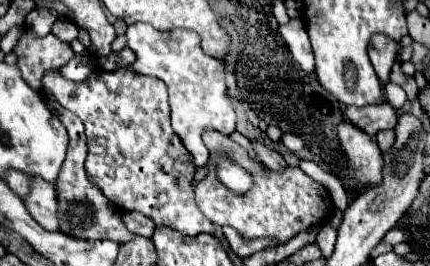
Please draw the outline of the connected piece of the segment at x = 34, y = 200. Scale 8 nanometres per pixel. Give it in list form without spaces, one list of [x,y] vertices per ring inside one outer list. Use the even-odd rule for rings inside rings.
[[[38,178],[38,182],[32,188],[32,194],[26,198],[26,208],[30,216],[48,232],[60,232],[60,220],[58,220],[58,192],[52,182],[44,182]]]

